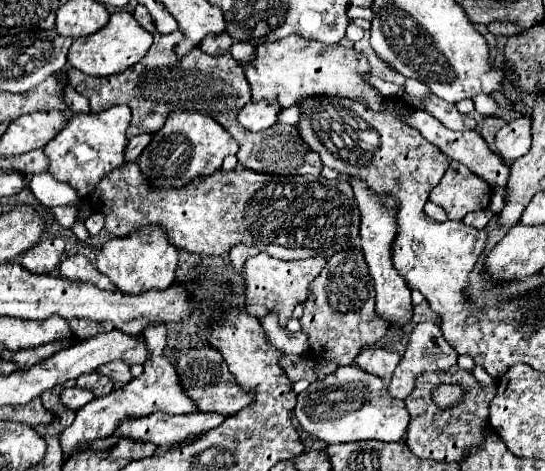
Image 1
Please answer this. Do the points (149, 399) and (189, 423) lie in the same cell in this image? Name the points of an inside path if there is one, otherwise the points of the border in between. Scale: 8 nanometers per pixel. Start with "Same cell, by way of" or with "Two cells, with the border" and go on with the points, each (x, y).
Two cells, with the border (114, 433), (117, 426), (124, 419), (130, 417), (148, 416), (153, 414), (153, 412), (183, 415), (200, 411)

